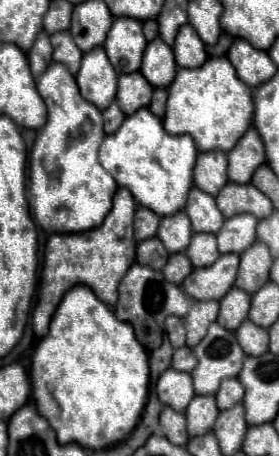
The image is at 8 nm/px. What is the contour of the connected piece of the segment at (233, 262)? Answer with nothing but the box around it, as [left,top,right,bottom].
[183,253,239,299]

